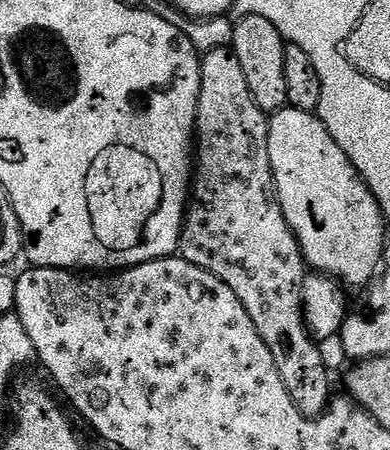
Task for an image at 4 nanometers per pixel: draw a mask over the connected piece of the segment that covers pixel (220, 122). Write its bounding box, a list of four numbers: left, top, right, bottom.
[179,47,334,419]

